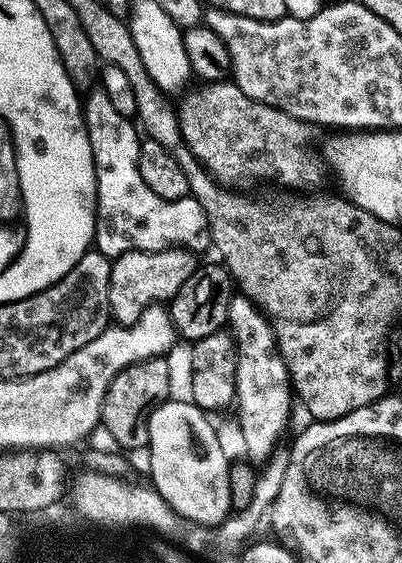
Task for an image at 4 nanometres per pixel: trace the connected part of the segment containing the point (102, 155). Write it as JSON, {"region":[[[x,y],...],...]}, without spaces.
{"region":[[[101,88],[85,95],[84,117],[88,140],[92,144],[94,174],[98,178],[92,235],[93,245],[94,242],[98,245],[97,253],[103,259],[113,260],[129,250],[185,248],[191,252],[209,251],[212,243],[204,208],[193,196],[187,196],[180,202],[169,202],[147,191],[138,171],[139,131],[131,119],[120,116],[120,112],[112,108],[112,100],[108,100]]]}

